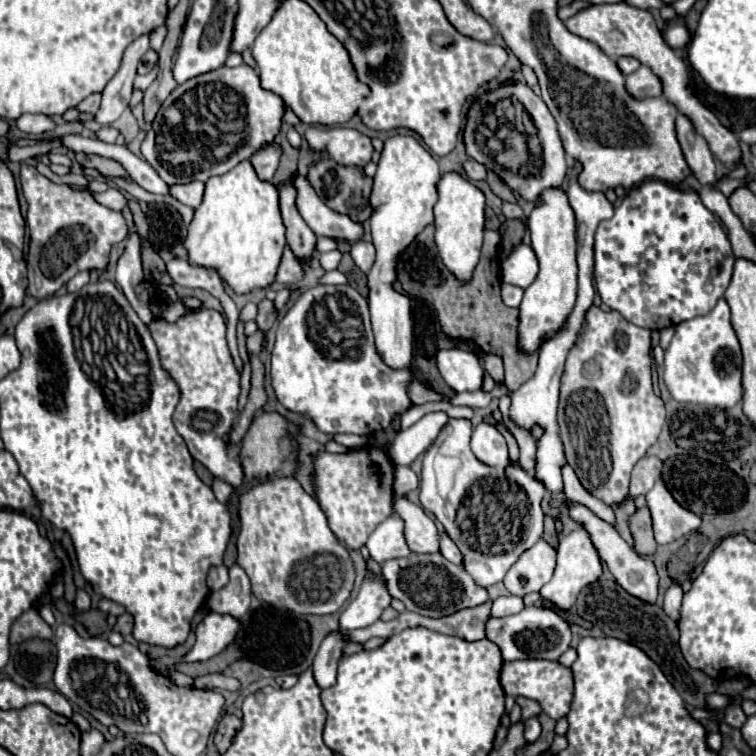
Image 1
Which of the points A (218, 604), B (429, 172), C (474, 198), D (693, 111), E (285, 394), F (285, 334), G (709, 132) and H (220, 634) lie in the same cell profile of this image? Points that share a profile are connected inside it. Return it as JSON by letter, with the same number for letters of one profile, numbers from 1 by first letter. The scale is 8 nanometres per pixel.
{"A":1,"B":2,"C":3,"D":4,"E":5,"F":5,"G":4,"H":6}

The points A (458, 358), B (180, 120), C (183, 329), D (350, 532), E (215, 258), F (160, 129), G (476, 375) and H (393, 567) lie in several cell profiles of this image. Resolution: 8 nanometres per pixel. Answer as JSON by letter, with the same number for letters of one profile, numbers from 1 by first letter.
{"A":1,"B":2,"C":3,"D":4,"E":5,"F":2,"G":1,"H":6}

